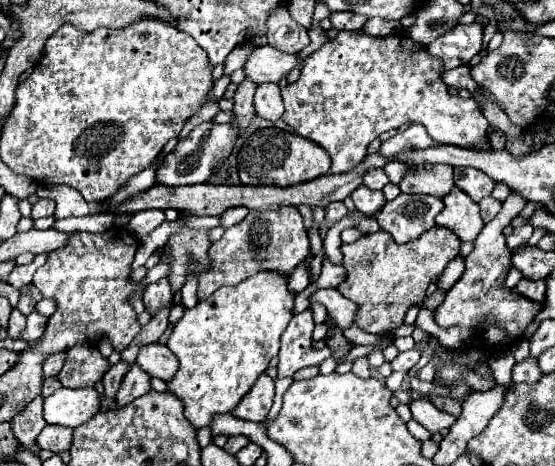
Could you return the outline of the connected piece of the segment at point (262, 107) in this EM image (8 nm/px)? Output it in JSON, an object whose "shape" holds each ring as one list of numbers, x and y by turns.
{"shape":[[276,83,258,85,256,95,254,95,254,107,256,107,258,117,268,119,268,121,278,121,284,113,280,87]]}

